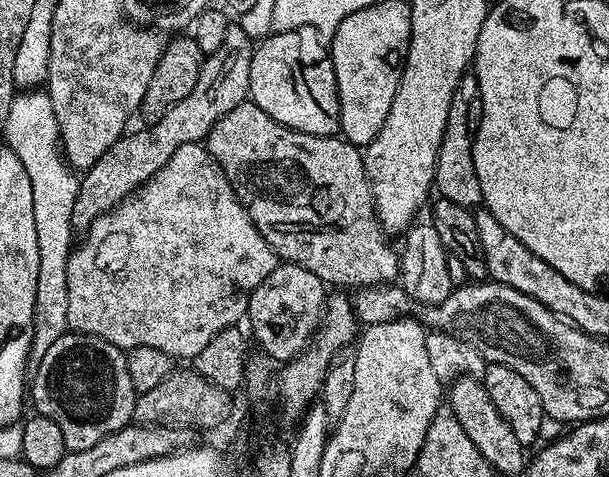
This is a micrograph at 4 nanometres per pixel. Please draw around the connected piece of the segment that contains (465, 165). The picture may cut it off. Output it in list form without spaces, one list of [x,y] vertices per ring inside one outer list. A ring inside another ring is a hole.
[[[468,71],[463,74],[453,91],[453,103],[449,103],[449,119],[445,123],[445,135],[441,139],[441,147],[435,164],[434,188],[437,190],[438,196],[449,199],[449,203],[457,203],[470,210],[483,205],[481,179],[477,179],[477,167],[473,167],[473,113],[471,117],[471,105],[473,109],[478,99],[479,81],[474,72]]]

